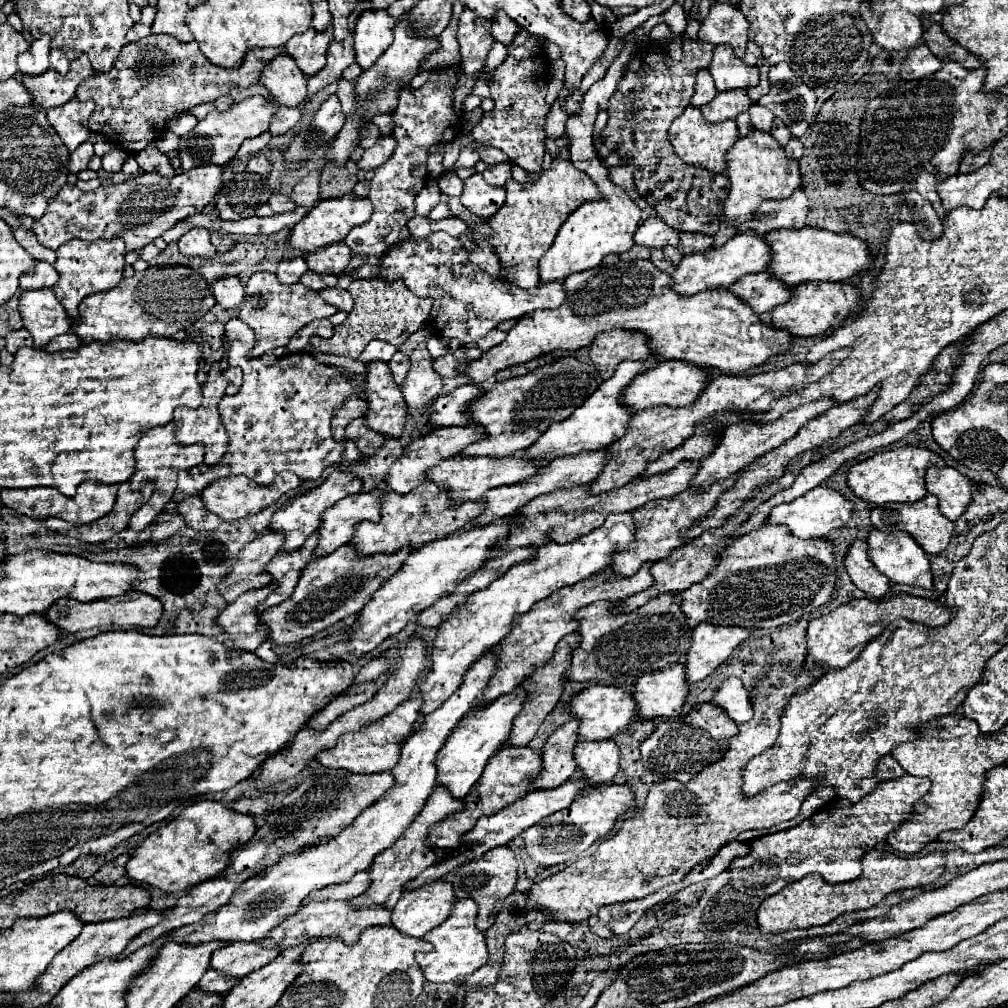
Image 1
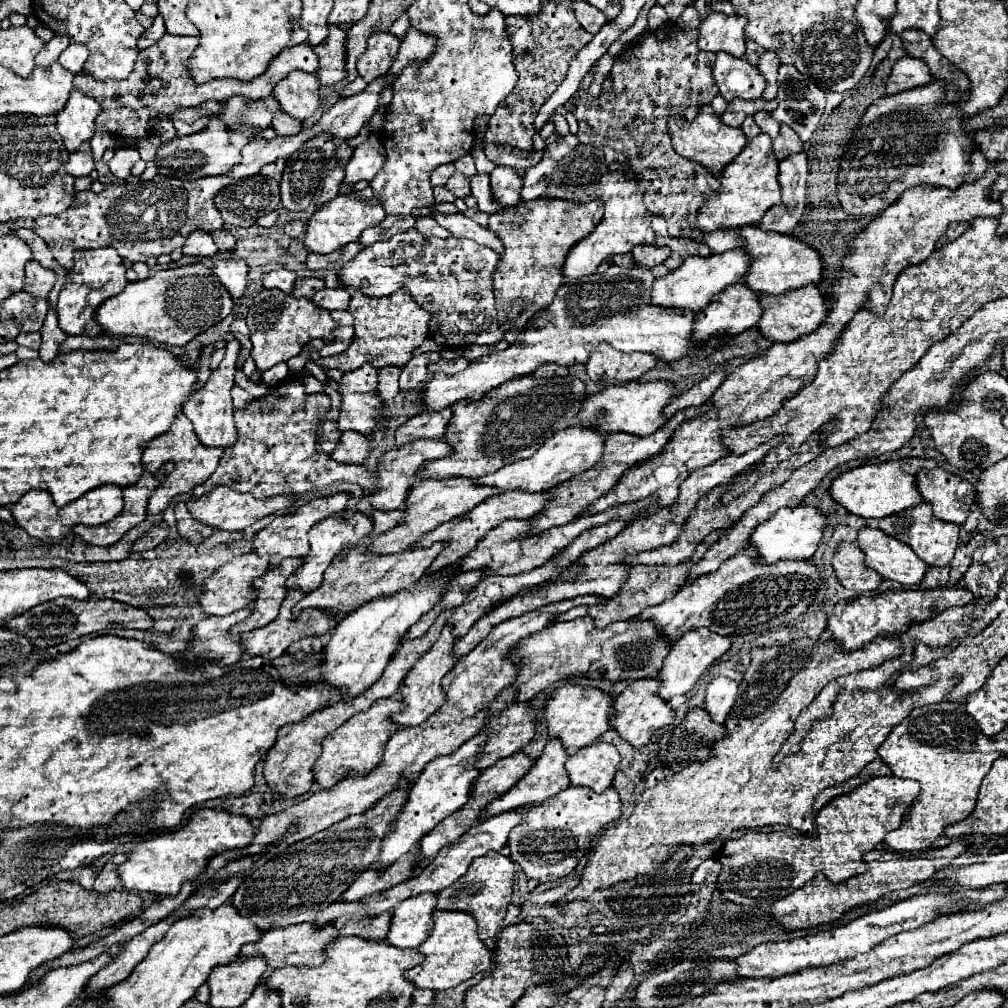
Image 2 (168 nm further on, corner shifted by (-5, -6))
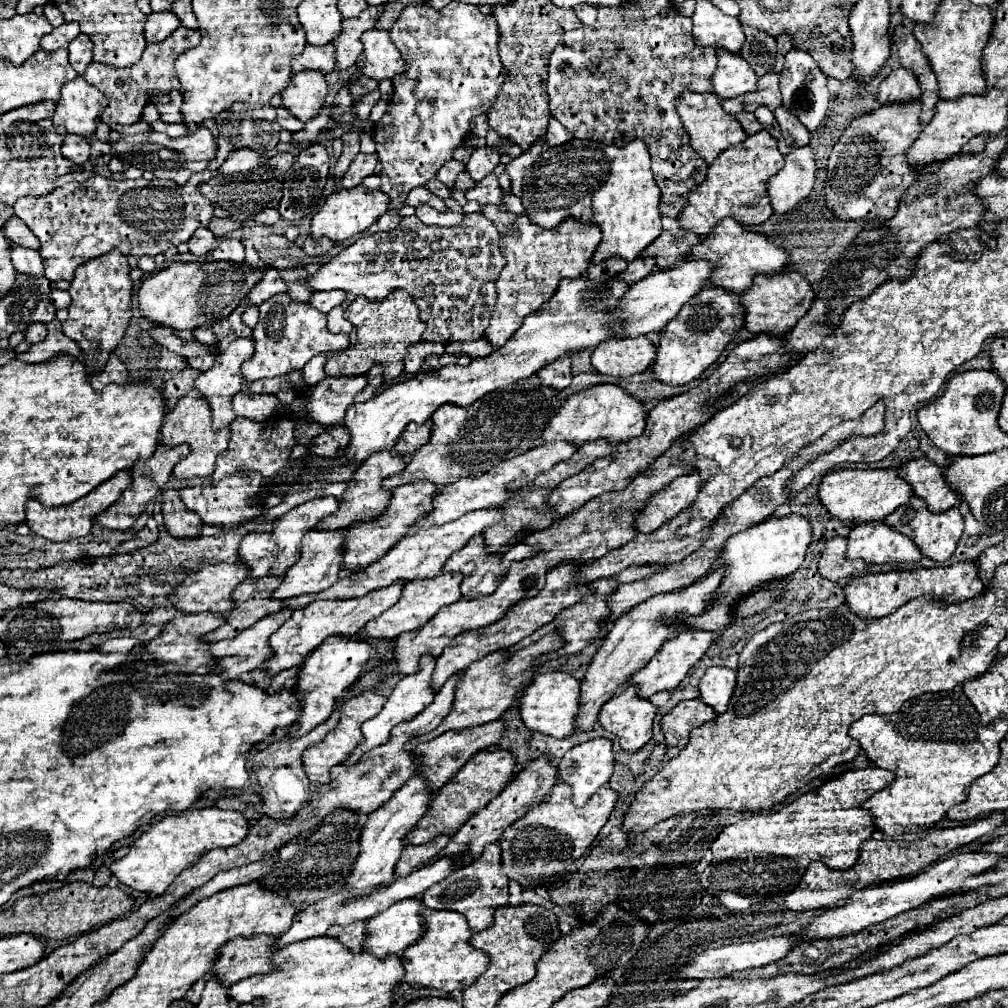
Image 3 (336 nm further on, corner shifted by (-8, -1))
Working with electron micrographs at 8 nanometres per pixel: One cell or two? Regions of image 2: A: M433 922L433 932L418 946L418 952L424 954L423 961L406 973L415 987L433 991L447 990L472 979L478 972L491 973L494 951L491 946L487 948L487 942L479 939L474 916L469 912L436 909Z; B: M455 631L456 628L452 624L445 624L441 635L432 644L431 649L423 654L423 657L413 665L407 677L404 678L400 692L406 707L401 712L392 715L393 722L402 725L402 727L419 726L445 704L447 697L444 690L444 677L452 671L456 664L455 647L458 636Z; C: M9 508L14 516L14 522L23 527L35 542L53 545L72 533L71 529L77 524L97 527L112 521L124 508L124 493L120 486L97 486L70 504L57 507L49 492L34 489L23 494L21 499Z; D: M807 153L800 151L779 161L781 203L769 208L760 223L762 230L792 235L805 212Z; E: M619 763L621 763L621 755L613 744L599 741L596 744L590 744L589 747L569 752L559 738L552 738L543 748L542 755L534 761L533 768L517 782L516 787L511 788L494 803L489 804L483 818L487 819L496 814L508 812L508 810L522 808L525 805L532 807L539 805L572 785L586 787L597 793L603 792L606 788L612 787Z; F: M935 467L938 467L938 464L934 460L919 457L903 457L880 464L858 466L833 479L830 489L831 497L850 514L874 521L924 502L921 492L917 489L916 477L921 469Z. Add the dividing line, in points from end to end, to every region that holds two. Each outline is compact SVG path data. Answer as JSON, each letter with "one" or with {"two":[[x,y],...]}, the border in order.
{"A":"one","B":"one","C":"one","D":"one","E":{"two":[[571,752],[564,764],[571,785]]},"F":"one"}

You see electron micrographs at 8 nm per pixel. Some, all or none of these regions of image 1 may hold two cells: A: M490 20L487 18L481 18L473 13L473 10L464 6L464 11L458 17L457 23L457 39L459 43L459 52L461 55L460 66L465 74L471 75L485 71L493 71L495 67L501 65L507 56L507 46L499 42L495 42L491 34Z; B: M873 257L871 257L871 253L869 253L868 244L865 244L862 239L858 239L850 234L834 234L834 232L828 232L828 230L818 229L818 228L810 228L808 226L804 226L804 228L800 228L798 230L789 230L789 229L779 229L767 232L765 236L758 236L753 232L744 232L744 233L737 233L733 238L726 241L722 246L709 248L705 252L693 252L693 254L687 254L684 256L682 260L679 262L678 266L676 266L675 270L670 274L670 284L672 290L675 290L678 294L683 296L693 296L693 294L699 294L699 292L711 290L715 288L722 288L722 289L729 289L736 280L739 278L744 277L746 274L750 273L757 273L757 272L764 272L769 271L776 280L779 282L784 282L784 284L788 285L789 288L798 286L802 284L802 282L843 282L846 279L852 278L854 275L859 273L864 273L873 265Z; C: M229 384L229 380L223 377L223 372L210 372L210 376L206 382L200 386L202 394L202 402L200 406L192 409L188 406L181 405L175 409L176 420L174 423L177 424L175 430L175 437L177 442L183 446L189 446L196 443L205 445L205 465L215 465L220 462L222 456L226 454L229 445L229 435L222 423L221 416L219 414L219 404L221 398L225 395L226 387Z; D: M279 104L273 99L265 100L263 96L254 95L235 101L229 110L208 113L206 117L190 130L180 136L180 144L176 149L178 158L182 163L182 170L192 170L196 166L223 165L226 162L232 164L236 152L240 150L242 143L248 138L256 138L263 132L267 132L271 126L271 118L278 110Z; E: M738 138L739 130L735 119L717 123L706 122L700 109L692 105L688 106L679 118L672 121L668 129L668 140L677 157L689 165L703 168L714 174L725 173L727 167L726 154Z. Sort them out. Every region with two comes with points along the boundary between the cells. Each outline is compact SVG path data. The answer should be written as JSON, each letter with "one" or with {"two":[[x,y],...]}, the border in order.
{"A":{"two":[[495,42],[487,52],[483,64],[484,68]]},"B":{"two":[[763,237],[763,240],[769,247],[767,270]]},"C":"one","D":"one","E":"one"}

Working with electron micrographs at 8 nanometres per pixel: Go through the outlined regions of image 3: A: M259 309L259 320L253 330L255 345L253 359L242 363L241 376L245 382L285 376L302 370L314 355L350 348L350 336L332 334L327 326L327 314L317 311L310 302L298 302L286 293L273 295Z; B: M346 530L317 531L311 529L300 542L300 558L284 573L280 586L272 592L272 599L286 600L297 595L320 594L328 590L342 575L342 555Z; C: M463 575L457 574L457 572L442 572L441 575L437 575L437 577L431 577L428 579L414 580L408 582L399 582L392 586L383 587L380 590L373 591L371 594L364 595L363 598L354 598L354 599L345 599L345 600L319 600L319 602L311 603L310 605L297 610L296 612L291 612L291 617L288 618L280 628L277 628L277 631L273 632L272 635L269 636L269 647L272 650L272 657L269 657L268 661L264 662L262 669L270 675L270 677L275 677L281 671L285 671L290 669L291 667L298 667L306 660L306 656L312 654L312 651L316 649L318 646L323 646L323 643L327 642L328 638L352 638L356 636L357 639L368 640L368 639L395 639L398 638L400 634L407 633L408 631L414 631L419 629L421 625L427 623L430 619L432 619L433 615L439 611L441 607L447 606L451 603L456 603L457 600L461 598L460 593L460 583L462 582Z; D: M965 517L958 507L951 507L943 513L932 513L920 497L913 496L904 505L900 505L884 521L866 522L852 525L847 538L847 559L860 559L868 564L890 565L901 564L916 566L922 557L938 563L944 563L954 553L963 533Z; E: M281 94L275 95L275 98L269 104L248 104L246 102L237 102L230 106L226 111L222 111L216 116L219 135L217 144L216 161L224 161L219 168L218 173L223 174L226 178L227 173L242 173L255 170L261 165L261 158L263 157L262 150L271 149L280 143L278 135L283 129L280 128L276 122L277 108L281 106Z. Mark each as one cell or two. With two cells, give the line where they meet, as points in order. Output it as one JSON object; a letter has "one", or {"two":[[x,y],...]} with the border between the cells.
{"A":"one","B":"one","C":{"two":[[403,582],[397,601],[378,616],[368,620],[355,635]]},"D":{"two":[[882,521],[904,534],[923,555]]},"E":{"two":[[261,150],[248,149],[246,147],[239,148],[234,150],[225,161]]}}

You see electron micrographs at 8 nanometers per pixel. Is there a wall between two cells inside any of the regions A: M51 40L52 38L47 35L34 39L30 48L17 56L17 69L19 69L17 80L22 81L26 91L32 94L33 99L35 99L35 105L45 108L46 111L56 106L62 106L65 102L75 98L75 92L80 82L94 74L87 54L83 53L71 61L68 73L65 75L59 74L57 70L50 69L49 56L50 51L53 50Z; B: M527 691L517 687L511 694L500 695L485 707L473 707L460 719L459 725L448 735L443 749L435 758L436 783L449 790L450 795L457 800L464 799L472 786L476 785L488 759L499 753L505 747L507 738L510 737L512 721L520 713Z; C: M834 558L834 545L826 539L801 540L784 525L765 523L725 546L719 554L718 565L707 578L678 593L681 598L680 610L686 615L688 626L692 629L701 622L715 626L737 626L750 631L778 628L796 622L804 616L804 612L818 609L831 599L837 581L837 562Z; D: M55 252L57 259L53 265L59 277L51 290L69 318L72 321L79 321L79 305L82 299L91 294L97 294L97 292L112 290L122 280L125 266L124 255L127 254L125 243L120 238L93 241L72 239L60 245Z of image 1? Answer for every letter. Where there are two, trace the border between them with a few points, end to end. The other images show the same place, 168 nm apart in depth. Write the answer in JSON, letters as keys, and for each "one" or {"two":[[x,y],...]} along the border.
{"A":{"two":[[49,67],[35,76],[19,73]]},"B":"one","C":"one","D":"one"}

